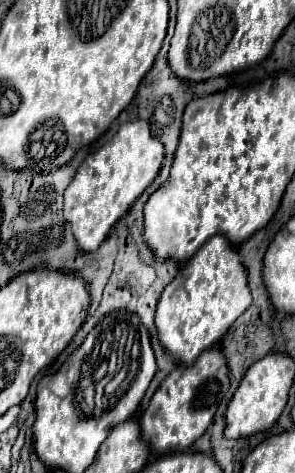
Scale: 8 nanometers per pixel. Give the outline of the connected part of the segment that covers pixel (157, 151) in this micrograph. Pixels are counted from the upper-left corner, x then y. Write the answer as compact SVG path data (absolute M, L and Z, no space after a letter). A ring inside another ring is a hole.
M144 121L124 123L106 145L82 161L64 193L64 217L72 225L72 233L82 251L96 251L100 247L112 225L128 213L140 193L154 181L162 161L164 145L150 135Z

